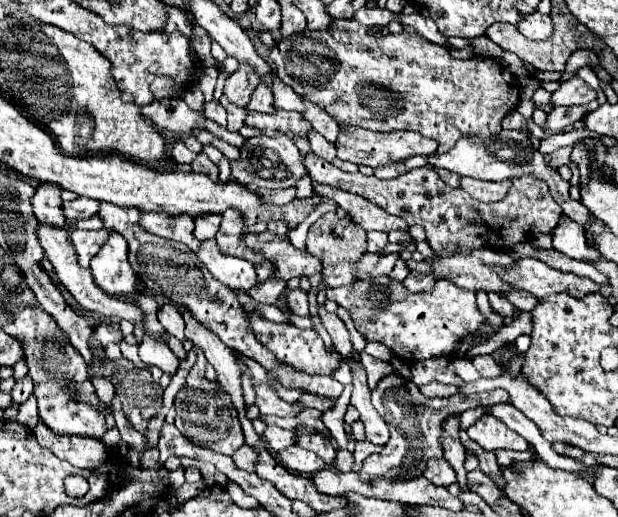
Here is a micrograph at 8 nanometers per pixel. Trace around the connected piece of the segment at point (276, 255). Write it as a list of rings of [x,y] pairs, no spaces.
[[[270,231],[264,233],[256,233],[256,235],[246,235],[244,237],[246,245],[250,249],[256,249],[260,253],[264,253],[276,267],[276,279],[288,281],[292,277],[302,277],[302,275],[316,275],[322,273],[322,261],[314,255],[300,253],[290,241],[288,237],[278,237],[272,235]]]

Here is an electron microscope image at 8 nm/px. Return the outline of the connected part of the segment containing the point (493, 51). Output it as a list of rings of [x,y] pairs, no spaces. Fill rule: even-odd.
[[[482,35],[471,39],[471,46],[475,55],[486,58],[501,59],[501,48],[487,36]]]

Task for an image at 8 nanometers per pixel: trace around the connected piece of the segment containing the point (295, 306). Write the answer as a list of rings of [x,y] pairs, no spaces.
[[[302,289],[290,291],[290,293],[286,295],[286,299],[288,299],[288,305],[290,305],[290,311],[292,311],[292,313],[296,313],[296,315],[302,315],[302,317],[310,317],[306,291],[302,291]]]

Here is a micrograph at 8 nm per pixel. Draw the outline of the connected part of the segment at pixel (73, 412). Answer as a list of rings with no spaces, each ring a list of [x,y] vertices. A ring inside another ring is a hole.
[[[6,305],[6,313],[12,315],[14,321],[4,325],[4,329],[14,339],[22,341],[22,349],[26,353],[24,361],[28,367],[28,375],[34,381],[34,395],[38,399],[40,419],[54,433],[78,433],[100,439],[106,433],[106,413],[98,403],[92,381],[88,379],[88,365],[82,355],[70,345],[66,333],[62,333],[58,329],[58,323],[40,307]]]

